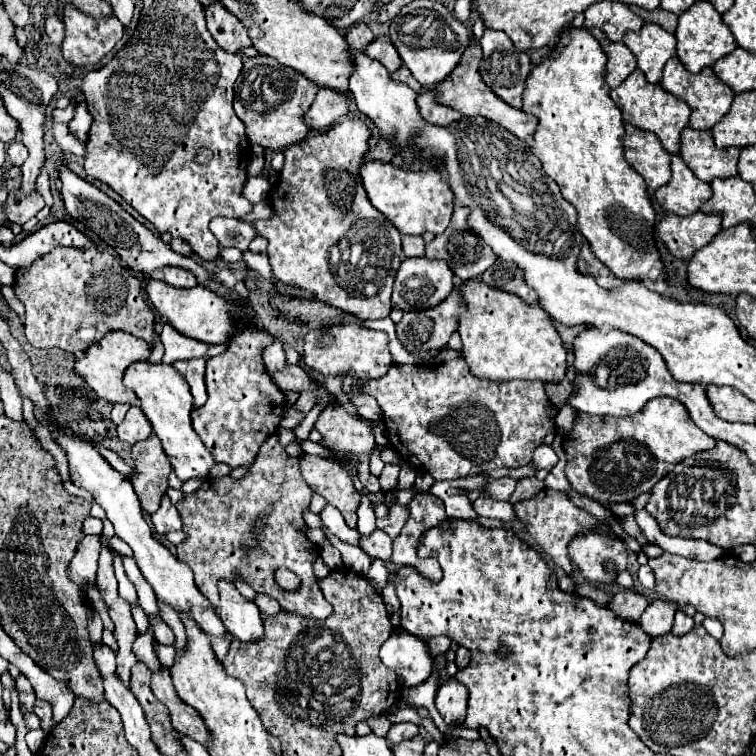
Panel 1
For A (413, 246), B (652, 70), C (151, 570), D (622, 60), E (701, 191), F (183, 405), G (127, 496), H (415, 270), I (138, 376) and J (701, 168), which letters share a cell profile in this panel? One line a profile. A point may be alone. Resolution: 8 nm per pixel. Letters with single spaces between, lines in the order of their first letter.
A
B
C G
D
E
F I
H
J

